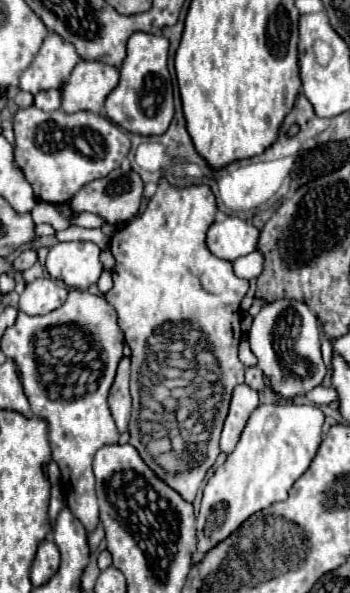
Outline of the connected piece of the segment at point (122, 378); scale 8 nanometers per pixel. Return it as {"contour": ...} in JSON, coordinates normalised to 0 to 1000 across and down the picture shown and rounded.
{"contour":[[[349,602],[337,626],[331,626],[331,639],[326,639],[314,666],[309,666],[309,683],[314,683],[320,703],[326,703],[343,730],[360,727],[360,720],[366,720],[371,683],[377,683],[366,642],[371,642],[371,602]]]}

